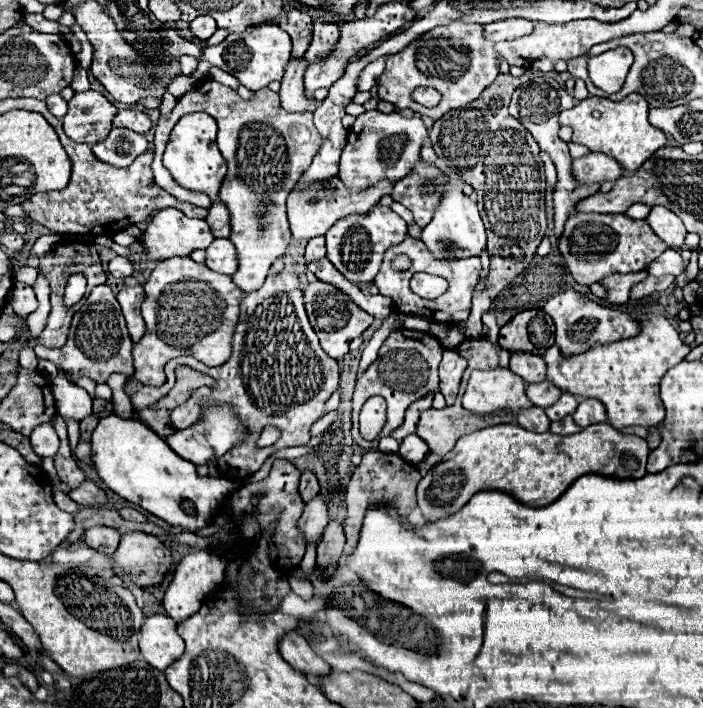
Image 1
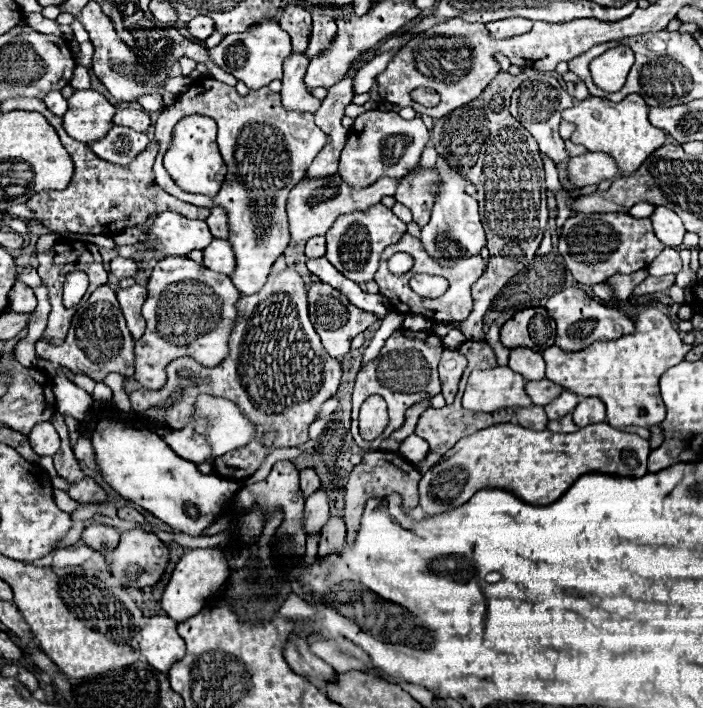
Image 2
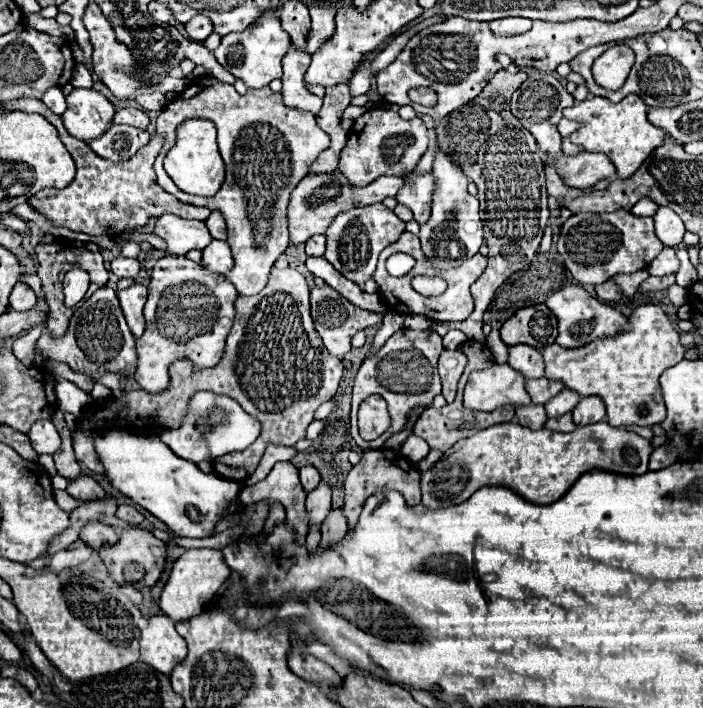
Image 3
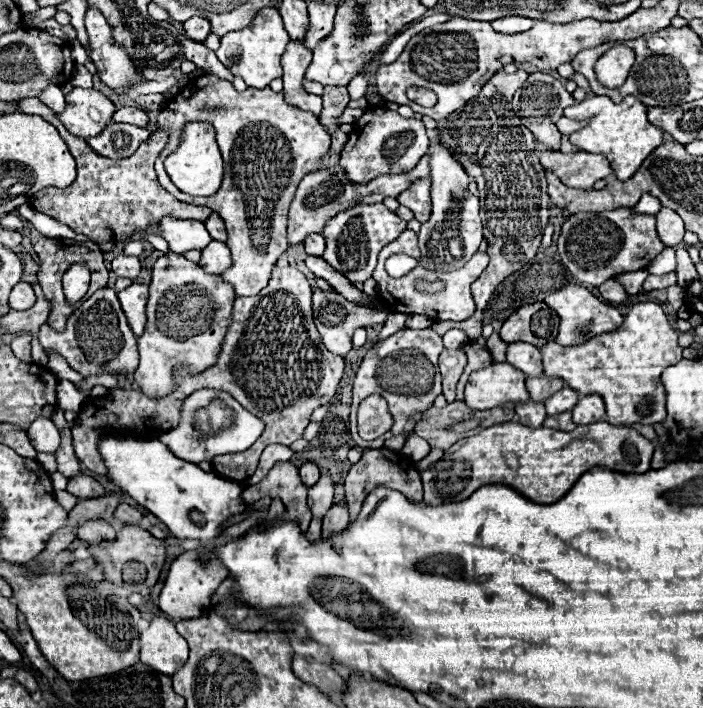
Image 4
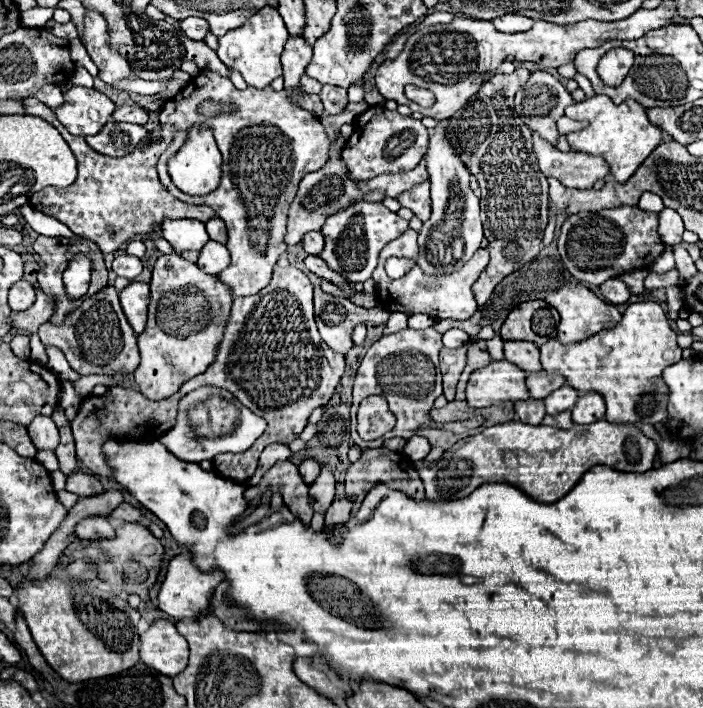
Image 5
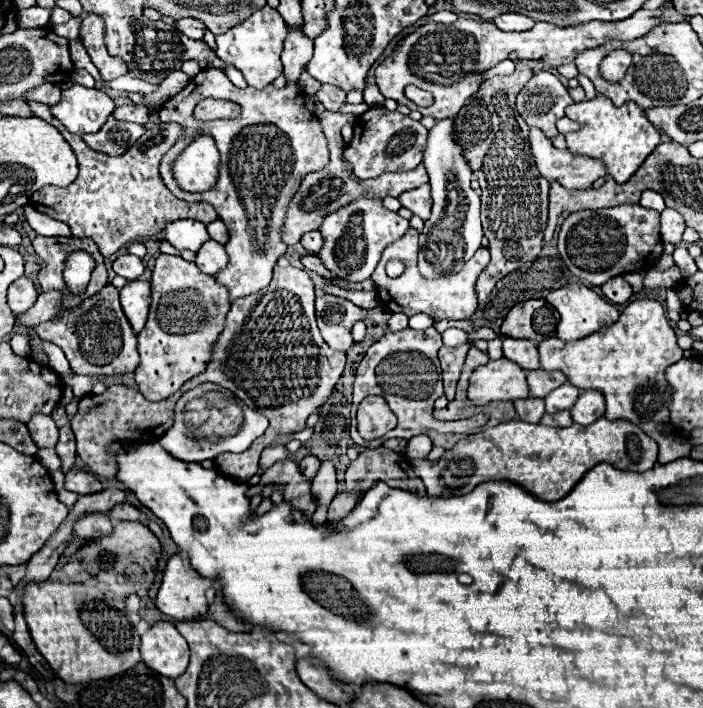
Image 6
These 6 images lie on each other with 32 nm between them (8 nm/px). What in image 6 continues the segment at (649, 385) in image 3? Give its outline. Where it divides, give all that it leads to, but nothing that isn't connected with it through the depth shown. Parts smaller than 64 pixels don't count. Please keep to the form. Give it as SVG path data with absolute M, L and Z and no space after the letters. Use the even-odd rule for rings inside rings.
M632 302L614 326L574 342L548 338L538 350L544 370L560 370L580 390L600 390L608 404L608 420L632 420L634 424L668 422L672 388L664 378L664 370L682 360L682 348L676 344L676 332L670 328L660 302Z

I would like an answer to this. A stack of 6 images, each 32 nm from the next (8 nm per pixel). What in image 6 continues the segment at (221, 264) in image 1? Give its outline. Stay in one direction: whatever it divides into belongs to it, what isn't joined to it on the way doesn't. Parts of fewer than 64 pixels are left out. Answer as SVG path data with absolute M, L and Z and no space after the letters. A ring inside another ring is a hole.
M208 240L196 256L196 266L204 272L204 274L216 274L220 268L224 268L224 264L228 264L228 254L224 250L222 244Z

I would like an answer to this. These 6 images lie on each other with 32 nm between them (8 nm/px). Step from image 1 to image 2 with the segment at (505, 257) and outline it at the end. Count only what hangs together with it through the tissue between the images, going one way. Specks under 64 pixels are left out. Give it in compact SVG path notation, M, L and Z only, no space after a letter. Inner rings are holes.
M500 72L480 98L452 110L448 116L436 120L432 128L436 152L476 186L480 216L484 220L490 250L488 274L480 276L480 280L472 286L472 314L464 322L439 323L436 334L440 337L457 328L468 340L484 340L482 316L488 312L492 298L512 280L512 276L532 262L546 230L548 210L540 150L530 132L508 112L510 96L524 80L528 80L524 72L518 76Z

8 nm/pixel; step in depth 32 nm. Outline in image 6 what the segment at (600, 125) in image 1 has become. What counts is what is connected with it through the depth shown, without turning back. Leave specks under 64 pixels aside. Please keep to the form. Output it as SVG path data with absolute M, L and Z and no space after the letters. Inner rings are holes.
M596 96L592 100L582 100L568 106L566 116L582 124L580 130L566 134L568 150L574 154L604 160L608 174L618 184L628 182L630 176L640 168L640 164L650 156L650 152L660 144L660 130L648 122L644 110L634 102L614 106L606 96Z

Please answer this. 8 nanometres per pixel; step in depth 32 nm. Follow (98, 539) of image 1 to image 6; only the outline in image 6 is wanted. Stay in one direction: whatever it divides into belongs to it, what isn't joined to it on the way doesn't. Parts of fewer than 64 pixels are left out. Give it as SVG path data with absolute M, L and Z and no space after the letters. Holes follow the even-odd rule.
M88 514L74 524L74 536L82 540L96 540L112 532L112 522L106 514Z

